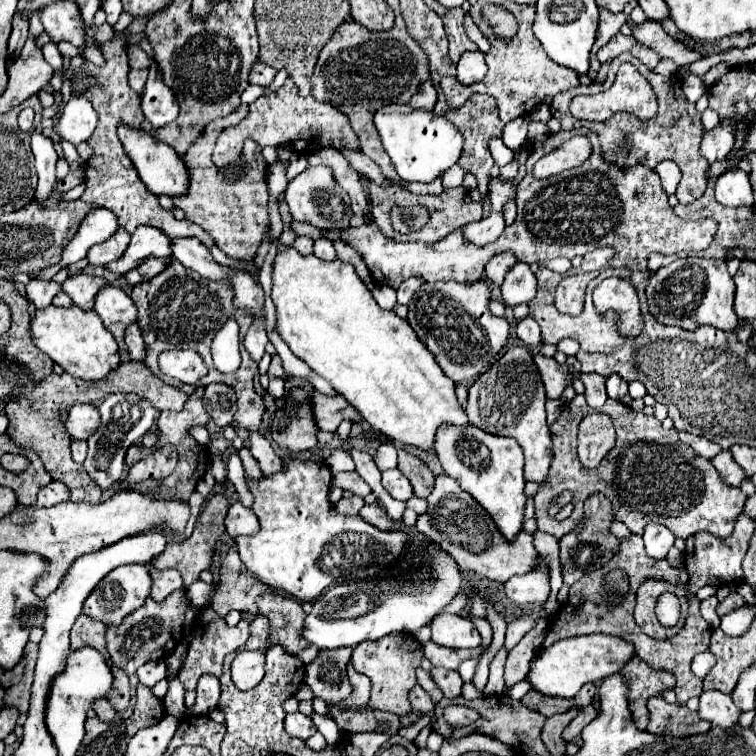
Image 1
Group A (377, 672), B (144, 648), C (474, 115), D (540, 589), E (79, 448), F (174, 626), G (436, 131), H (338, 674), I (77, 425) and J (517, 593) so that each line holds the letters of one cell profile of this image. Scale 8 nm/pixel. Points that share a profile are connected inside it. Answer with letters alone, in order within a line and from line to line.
A
B F
C
D J
E
G
H
I

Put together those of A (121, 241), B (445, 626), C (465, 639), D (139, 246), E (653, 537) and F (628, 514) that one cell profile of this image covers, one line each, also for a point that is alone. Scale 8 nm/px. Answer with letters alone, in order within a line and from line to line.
A
B C
D
E
F

